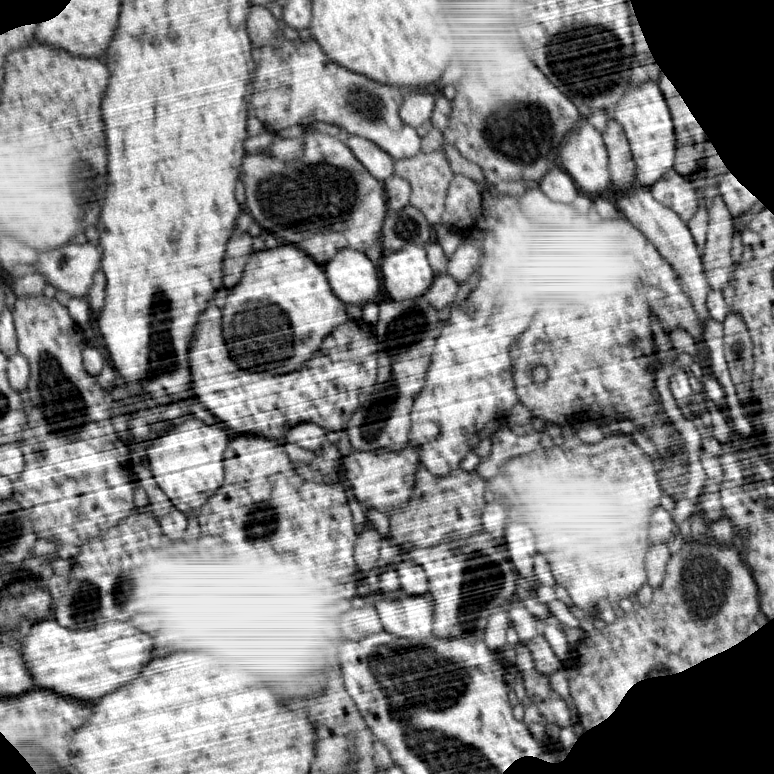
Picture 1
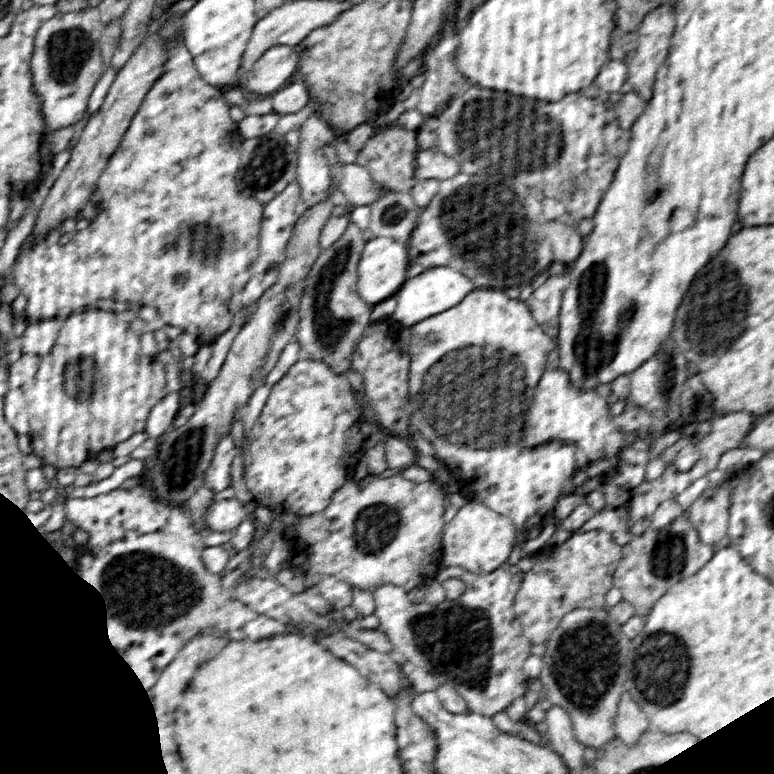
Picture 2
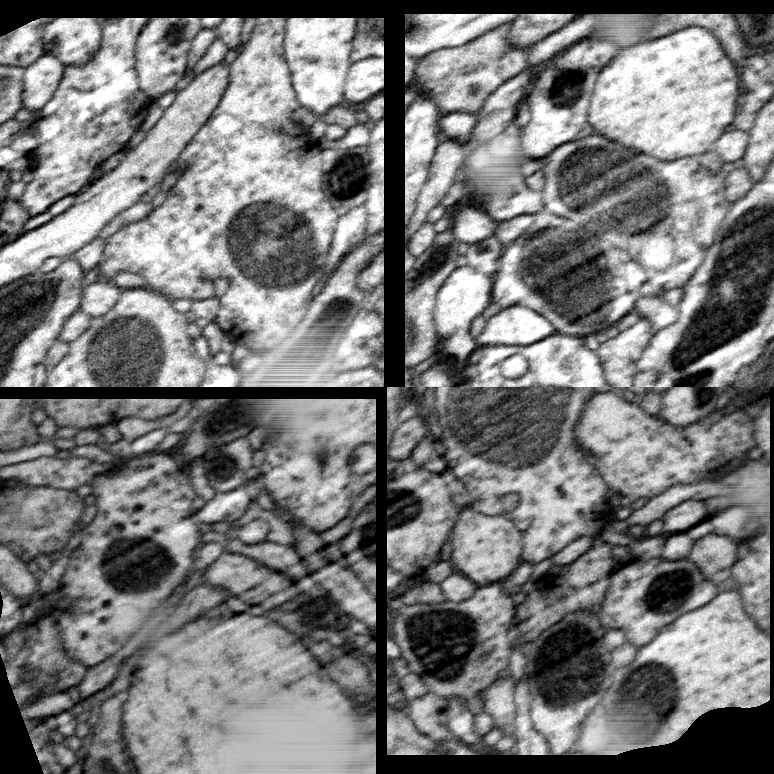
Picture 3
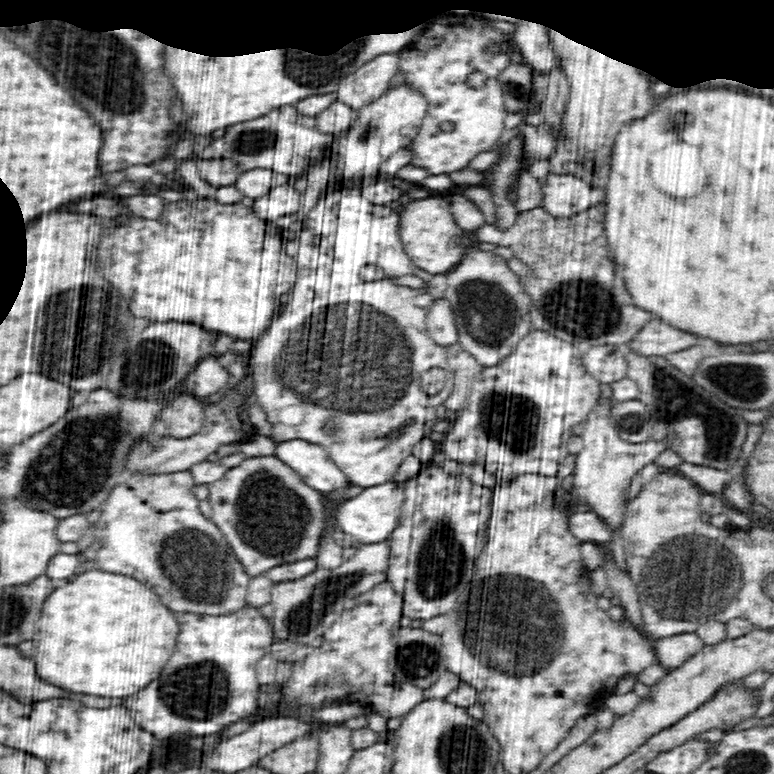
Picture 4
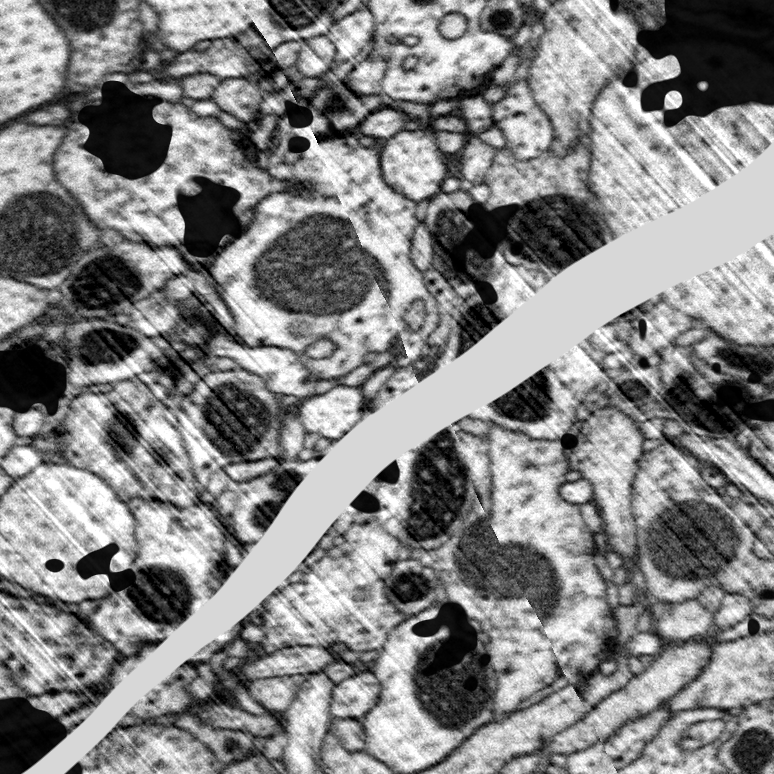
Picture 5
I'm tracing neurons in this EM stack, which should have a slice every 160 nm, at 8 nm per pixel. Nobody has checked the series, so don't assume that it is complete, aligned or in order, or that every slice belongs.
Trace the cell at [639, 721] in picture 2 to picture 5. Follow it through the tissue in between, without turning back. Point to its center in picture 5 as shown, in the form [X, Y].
[350, 34]

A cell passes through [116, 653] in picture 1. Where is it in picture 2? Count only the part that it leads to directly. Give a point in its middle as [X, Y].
[474, 757]

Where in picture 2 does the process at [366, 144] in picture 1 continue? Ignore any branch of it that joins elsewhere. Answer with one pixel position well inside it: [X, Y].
[432, 162]

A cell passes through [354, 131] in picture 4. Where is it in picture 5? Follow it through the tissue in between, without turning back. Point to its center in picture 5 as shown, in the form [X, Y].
[365, 78]

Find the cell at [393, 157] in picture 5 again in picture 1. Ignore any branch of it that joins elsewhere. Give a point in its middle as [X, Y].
[186, 461]

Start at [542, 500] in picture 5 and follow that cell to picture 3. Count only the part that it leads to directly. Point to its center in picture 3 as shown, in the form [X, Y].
[249, 204]

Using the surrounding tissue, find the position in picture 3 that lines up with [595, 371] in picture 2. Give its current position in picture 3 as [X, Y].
[629, 399]

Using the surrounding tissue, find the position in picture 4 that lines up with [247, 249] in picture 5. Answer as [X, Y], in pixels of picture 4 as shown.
[273, 335]

